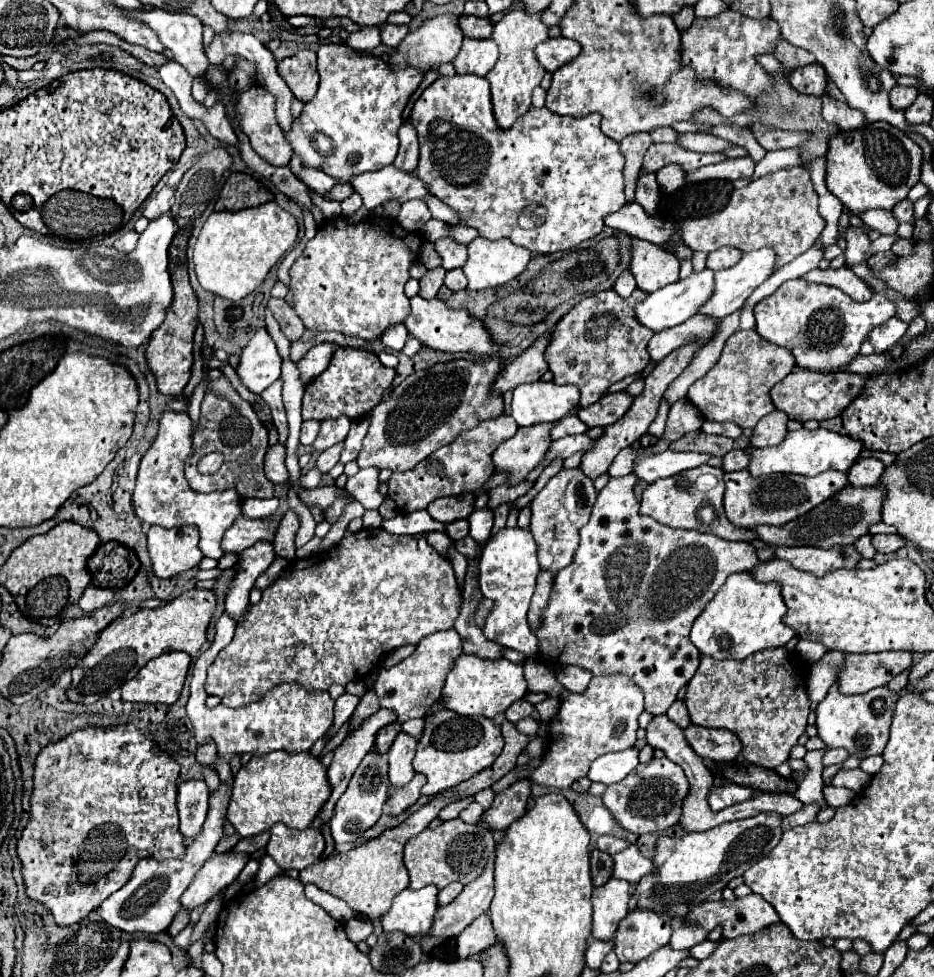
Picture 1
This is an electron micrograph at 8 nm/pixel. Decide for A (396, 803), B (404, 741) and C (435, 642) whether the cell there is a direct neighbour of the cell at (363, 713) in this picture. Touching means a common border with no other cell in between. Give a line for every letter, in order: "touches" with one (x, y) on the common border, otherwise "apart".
A: apart
B: apart
C: touches (377, 696)

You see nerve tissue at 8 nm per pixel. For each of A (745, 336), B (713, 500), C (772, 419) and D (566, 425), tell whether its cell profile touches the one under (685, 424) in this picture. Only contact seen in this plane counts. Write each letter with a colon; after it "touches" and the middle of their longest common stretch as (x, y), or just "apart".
A: touches (695, 408)
B: apart
C: apart
D: apart

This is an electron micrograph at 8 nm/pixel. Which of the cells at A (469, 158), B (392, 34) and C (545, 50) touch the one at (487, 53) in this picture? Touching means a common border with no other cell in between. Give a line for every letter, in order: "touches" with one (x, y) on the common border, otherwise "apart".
A: touches (471, 74)
B: apart
C: apart

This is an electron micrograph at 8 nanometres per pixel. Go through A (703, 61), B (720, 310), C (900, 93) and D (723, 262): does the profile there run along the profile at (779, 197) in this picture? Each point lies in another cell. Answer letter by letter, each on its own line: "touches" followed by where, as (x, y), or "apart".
A: apart
B: touches (762, 248)
C: apart
D: touches (729, 246)

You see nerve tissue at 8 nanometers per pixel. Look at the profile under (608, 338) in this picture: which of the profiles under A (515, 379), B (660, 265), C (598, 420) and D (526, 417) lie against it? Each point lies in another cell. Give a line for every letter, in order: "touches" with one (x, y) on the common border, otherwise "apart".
A: touches (544, 351)
B: touches (641, 290)
C: touches (594, 402)
D: touches (571, 384)

